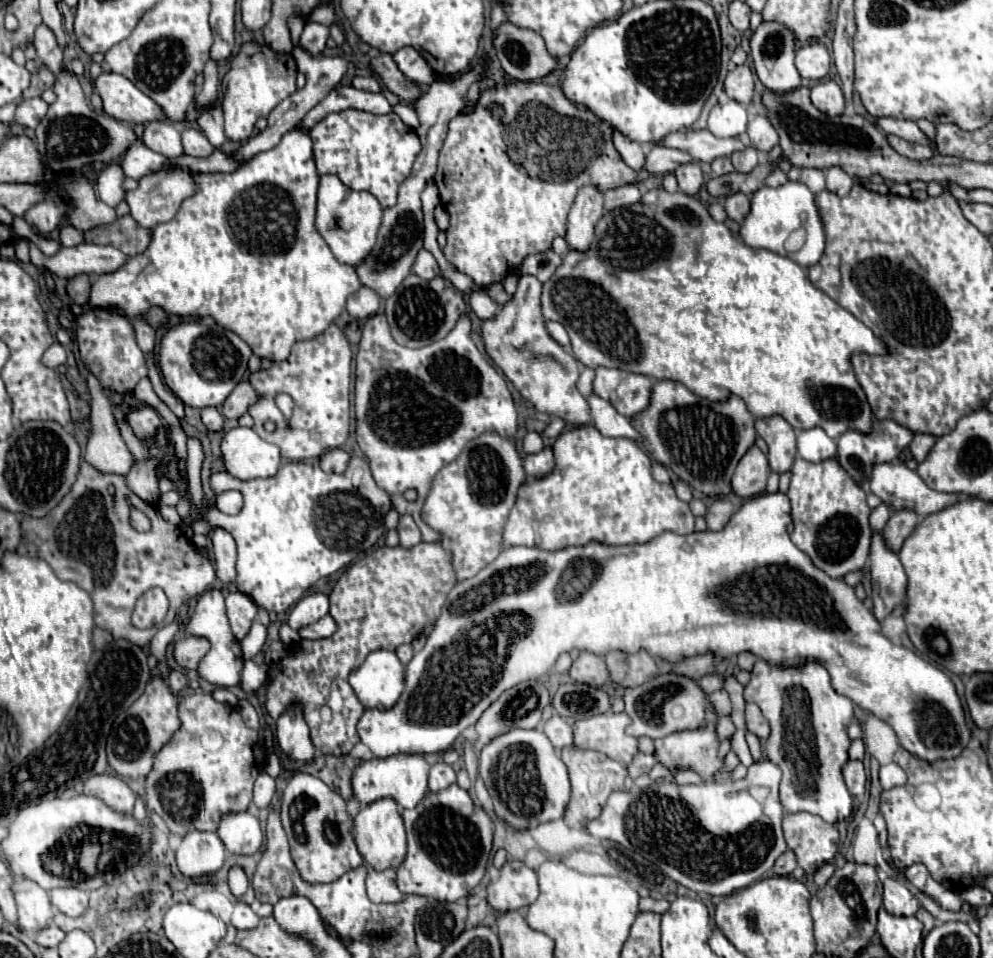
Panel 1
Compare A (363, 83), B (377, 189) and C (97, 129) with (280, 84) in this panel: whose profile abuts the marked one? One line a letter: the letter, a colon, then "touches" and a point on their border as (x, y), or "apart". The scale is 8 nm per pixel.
A: apart
B: apart
C: apart

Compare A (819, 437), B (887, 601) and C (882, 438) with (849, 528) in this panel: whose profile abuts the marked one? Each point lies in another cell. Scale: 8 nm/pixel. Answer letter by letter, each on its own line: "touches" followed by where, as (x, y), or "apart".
A: touches (812, 461)
B: touches (869, 549)
C: touches (849, 474)

